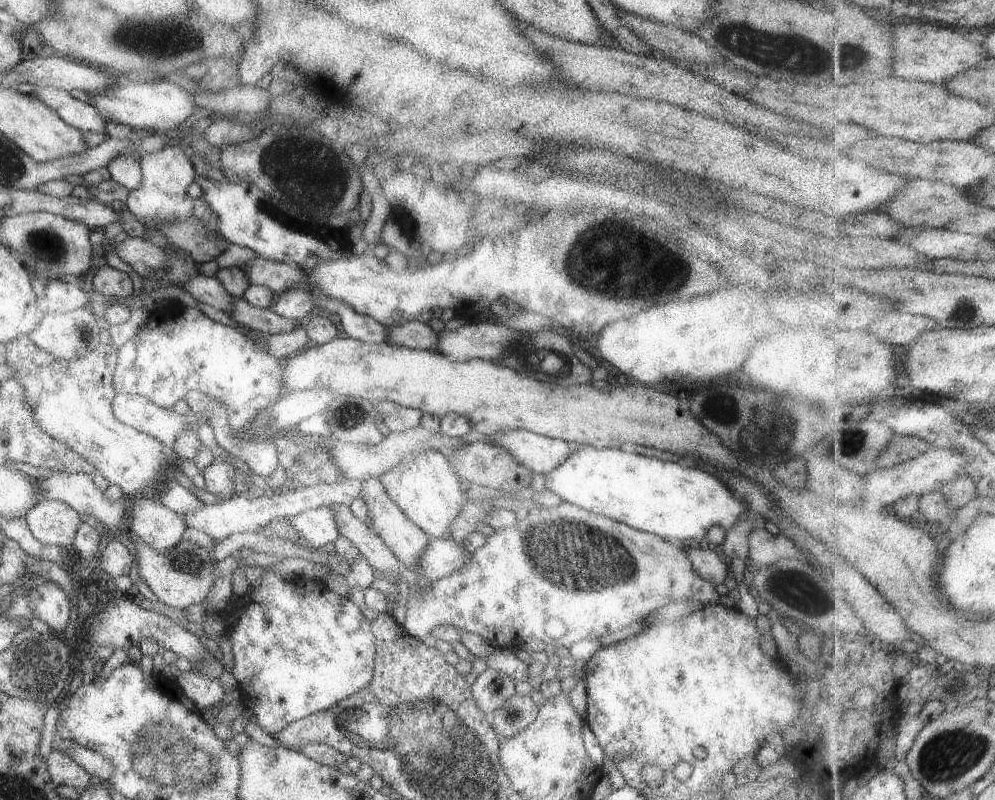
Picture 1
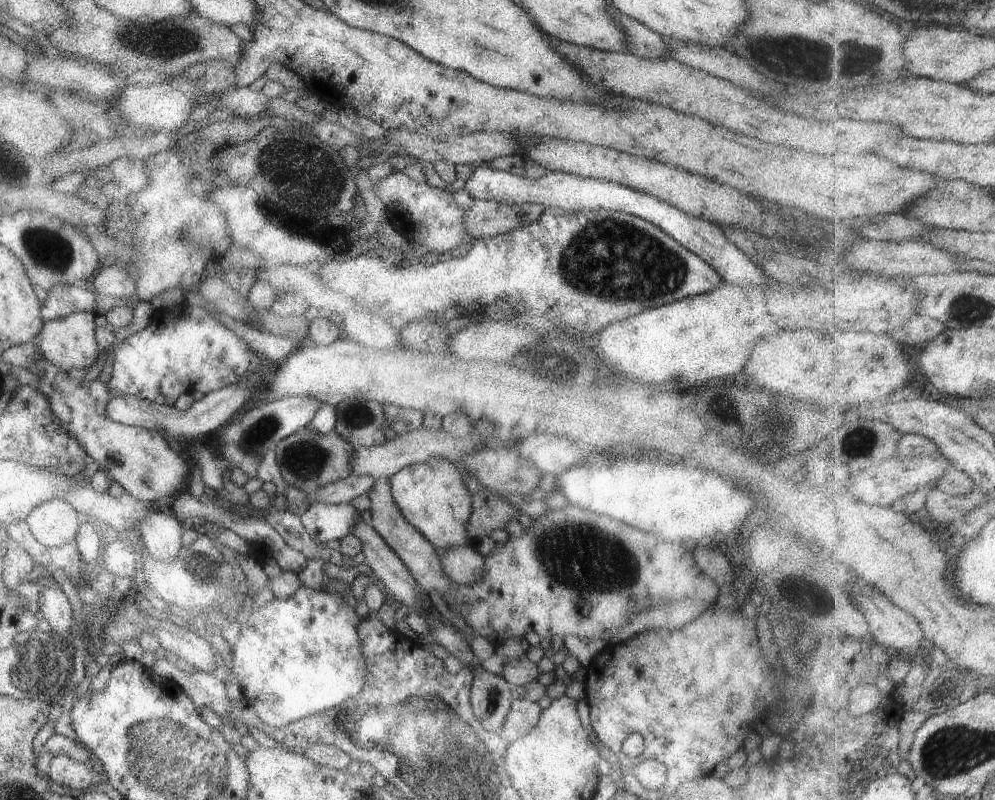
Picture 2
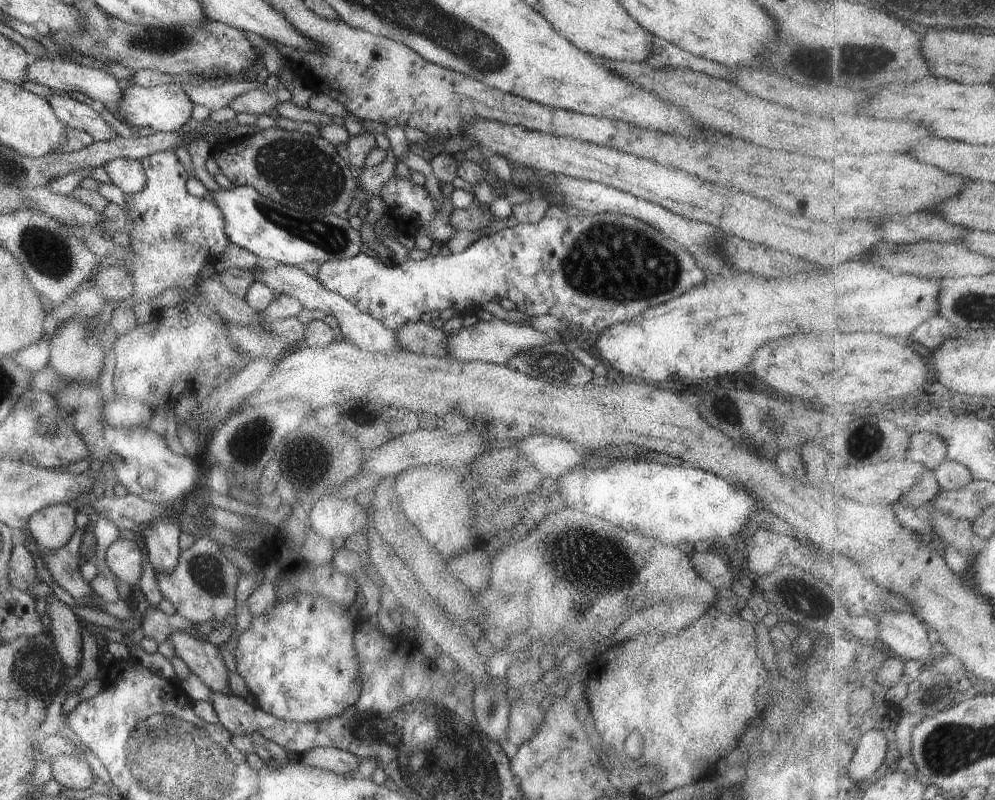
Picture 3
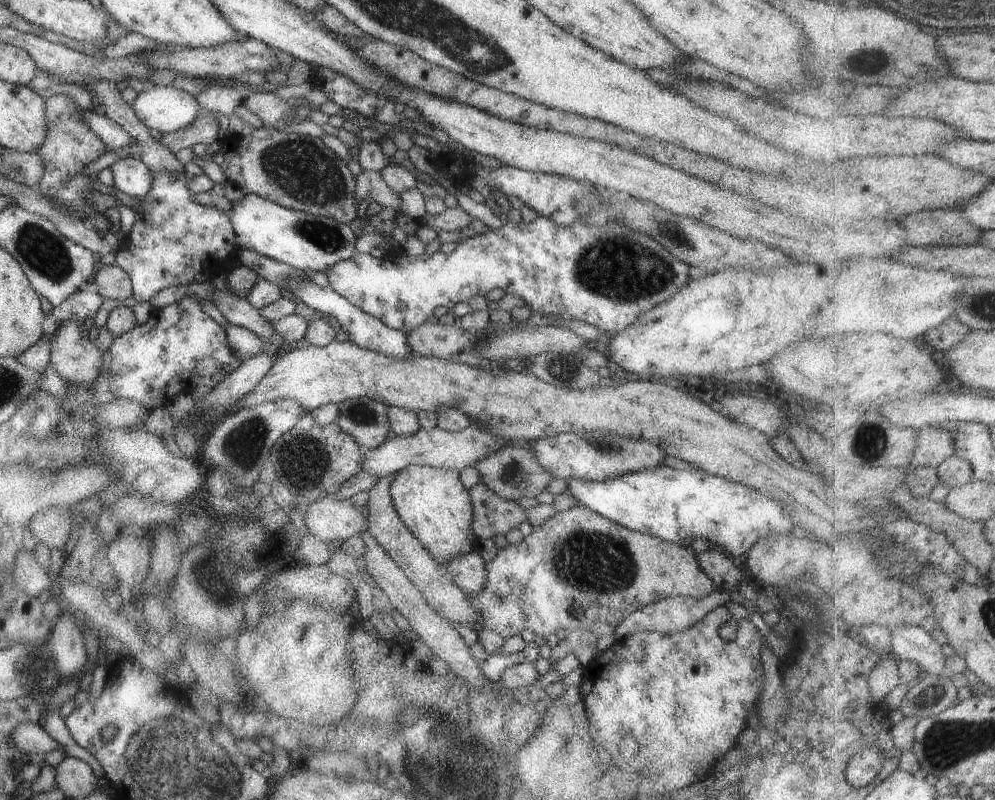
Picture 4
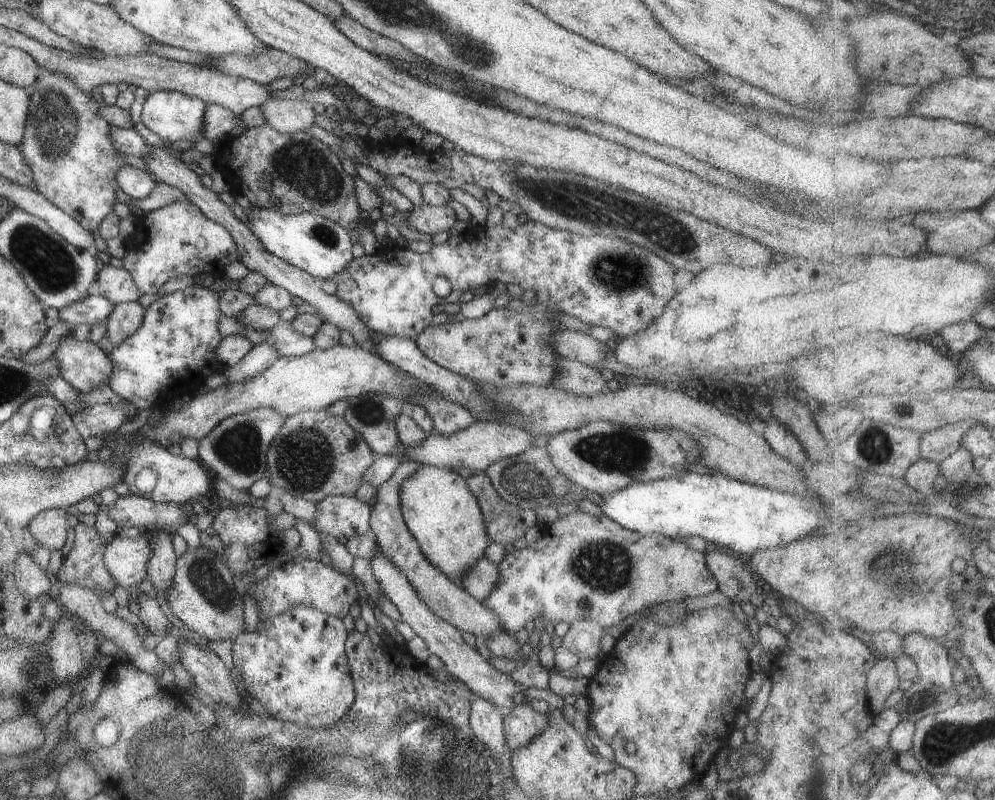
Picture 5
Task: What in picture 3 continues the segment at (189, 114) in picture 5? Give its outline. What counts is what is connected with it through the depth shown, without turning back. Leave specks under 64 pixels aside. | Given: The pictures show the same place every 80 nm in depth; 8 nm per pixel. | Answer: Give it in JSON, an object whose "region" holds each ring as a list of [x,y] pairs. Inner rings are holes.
{"region":[[[164,83],[152,87],[140,87],[132,84],[122,86],[122,89],[119,108],[121,108],[122,118],[131,127],[147,126],[154,132],[173,132],[187,122],[194,105],[178,83]]]}

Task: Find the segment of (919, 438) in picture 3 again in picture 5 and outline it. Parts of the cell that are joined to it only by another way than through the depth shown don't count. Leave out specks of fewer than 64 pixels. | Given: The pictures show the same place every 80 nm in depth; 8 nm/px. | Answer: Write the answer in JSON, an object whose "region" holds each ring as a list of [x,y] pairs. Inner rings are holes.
{"region":[[[971,420],[959,421],[924,433],[921,439],[920,460],[933,461],[940,465],[961,448],[960,442],[965,431],[979,423]]]}

